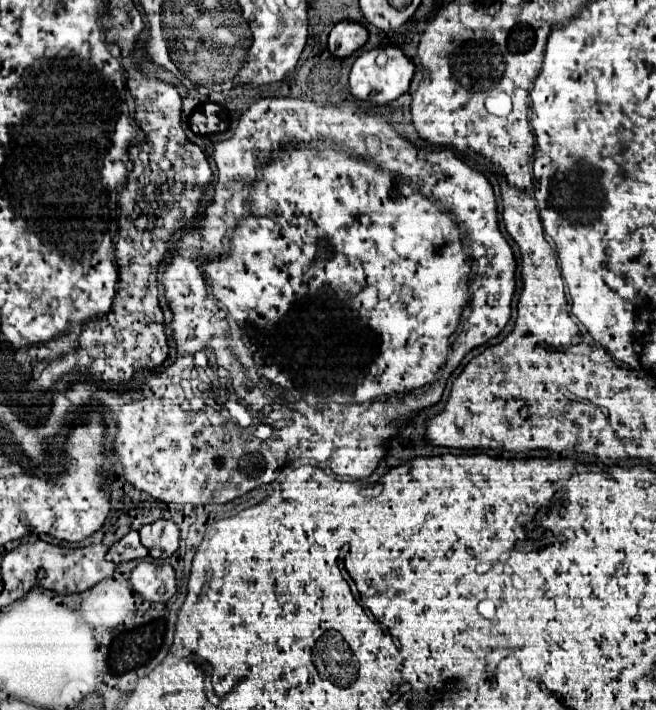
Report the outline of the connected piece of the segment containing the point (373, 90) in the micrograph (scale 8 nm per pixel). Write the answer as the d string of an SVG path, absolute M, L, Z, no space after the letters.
M377 48L363 52L353 68L351 68L351 76L349 76L349 84L351 84L351 94L359 100L365 102L373 102L373 104L387 104L395 98L399 98L401 94L405 94L409 90L411 78L415 74L415 64L399 50L399 48L387 48L387 64L385 66L377 66L375 64L375 56L377 56Z

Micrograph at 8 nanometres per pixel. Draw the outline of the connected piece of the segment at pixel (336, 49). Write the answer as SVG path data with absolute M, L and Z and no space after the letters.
M341 20L329 34L329 50L333 56L349 56L359 50L369 38L369 32L363 24L353 20Z

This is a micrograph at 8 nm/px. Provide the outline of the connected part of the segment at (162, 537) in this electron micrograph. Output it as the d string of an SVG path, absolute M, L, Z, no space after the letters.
M157 520L145 524L141 530L141 544L153 558L169 558L179 548L179 528L171 520Z

